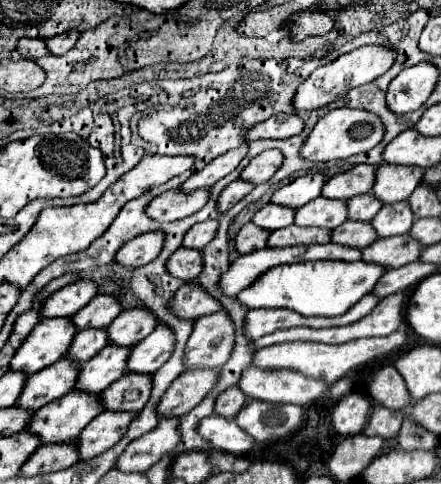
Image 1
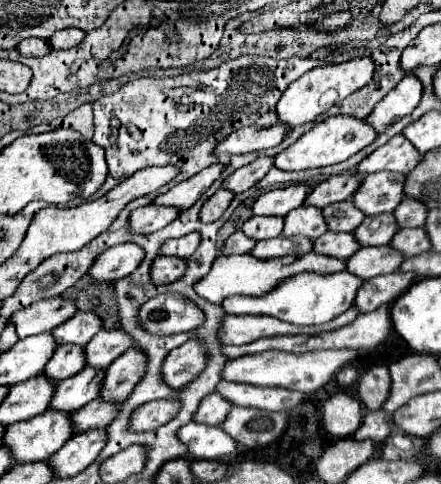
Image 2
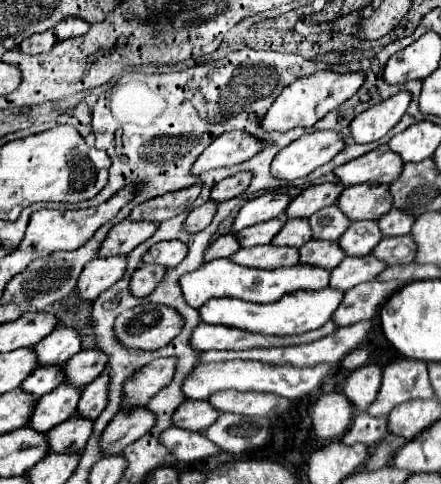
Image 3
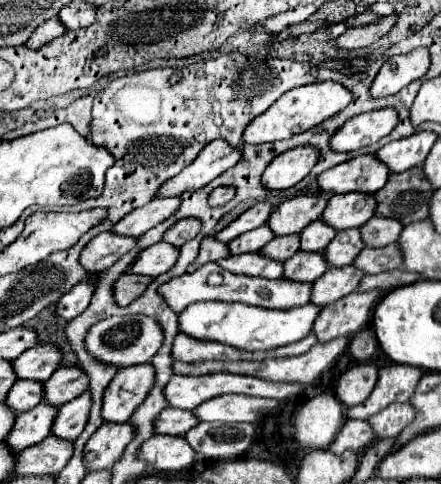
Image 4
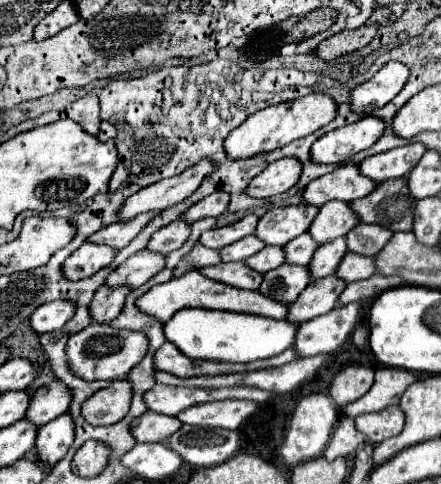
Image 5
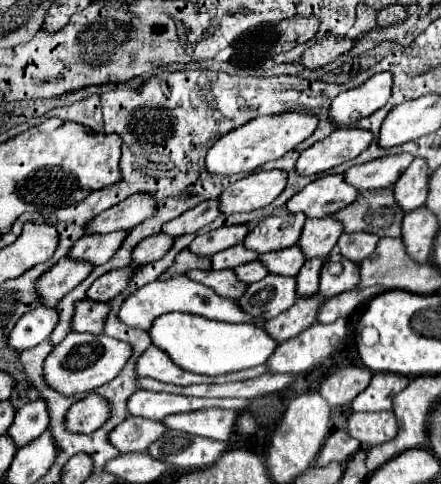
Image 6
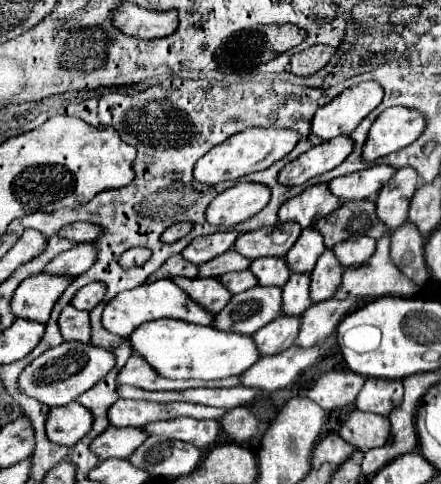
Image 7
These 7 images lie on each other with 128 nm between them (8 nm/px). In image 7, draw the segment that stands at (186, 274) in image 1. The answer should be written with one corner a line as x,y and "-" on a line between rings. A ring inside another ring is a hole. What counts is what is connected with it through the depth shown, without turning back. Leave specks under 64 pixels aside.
66,306
60,314
58,328
64,340
78,340
82,344
90,340
90,318
88,318
88,312
84,310

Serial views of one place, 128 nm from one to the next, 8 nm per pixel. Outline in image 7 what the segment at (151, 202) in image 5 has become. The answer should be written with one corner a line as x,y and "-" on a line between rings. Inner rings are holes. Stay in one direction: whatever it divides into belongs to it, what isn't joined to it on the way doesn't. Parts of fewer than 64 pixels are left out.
74,222
74,224
68,224
68,226
60,228
60,238
72,240
76,244
92,242
98,234
100,234
100,228
94,226
94,224
88,224
88,222

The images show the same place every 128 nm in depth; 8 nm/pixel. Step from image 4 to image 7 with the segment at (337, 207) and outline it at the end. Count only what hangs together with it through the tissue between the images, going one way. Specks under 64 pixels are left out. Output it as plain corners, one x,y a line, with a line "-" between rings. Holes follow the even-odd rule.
306,228
306,230
302,230
300,238
296,240
296,244
288,250
288,254
284,258
286,258
290,272
306,274
314,268
314,264
322,252
324,252
324,242
322,242
320,232
316,232
314,228

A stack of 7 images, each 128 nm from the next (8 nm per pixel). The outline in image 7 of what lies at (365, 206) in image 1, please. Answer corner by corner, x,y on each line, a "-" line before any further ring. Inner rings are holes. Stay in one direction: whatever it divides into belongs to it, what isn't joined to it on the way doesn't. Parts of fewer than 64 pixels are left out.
258,258
250,264
250,272
256,276
258,286
284,286
290,276
284,258

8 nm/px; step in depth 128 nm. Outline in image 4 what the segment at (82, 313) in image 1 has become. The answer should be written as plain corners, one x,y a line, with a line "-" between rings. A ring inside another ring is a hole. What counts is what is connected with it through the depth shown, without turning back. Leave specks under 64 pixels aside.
36,344
12,362
12,370
18,380
44,382
58,368
58,362
60,352
52,344

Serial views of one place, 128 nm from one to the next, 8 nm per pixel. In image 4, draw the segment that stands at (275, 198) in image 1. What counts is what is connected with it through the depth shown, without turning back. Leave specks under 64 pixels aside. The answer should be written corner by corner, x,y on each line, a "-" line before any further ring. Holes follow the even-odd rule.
258,202
250,210
246,210
242,216
238,216
230,226
226,226
224,230
220,230
214,238
220,240
220,242
224,242
224,244
228,244
234,238
238,238
240,234
250,232
250,230
266,224
266,220
268,220
268,216
270,216
272,210
274,210
274,206
270,202

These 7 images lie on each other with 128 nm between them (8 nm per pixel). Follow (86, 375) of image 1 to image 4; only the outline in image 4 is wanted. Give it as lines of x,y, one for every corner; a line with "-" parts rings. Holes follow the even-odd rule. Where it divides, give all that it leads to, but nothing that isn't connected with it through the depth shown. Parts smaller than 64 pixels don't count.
42,402
36,408
32,408
30,412
24,412
20,416
16,416
16,422
14,422
12,430
4,438
6,446
14,454
18,454
24,448
44,440
50,434
56,412
58,412
58,408
48,408
48,404

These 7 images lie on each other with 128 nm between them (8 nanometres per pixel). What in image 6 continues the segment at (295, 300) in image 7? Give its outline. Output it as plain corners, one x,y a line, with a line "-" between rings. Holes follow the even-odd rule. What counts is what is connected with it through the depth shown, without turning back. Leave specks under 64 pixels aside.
312,258
306,260
304,266
300,268
298,276
296,276
296,292
298,298
310,298
318,292
318,278
320,278
320,268
322,268
324,258

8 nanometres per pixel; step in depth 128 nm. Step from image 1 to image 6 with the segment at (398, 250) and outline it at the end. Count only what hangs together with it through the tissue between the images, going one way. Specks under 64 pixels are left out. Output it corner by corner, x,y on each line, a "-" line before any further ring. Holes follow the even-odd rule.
314,294
312,298
304,300
304,298
298,298
296,304
292,308
288,308
286,312
282,312
280,316
268,320
264,324
264,330
278,342
286,342
294,336
298,336
300,332
304,332
306,328
310,328
316,320
316,312
318,312
318,306
322,302
322,296
318,300
320,294

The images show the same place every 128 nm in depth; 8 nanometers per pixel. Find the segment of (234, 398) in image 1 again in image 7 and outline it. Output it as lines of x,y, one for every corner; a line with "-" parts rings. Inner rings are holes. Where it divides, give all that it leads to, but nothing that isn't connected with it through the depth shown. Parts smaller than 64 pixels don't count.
108,426
100,436
96,436
92,440
92,452
96,452
96,456
100,456
100,460
128,458
146,438
148,438
148,434
144,434
142,428

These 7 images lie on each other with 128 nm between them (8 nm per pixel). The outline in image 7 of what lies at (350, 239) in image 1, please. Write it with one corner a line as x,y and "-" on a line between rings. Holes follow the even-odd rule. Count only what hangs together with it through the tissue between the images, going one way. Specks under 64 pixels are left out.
254,286
232,296
232,300
216,314
212,328
252,336
256,330
280,316
280,288

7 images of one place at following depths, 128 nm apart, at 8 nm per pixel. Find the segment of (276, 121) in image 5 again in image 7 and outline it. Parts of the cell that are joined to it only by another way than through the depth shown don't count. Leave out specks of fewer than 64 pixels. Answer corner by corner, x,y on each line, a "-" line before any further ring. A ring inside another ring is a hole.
248,128
244,132
238,132
230,136
226,142
212,148
208,154
204,154
196,166
194,166
194,180
200,184
216,186
226,180
238,180
246,174
254,174
260,170
266,170
274,162
282,160
298,142
300,134
294,130
274,130
274,128

